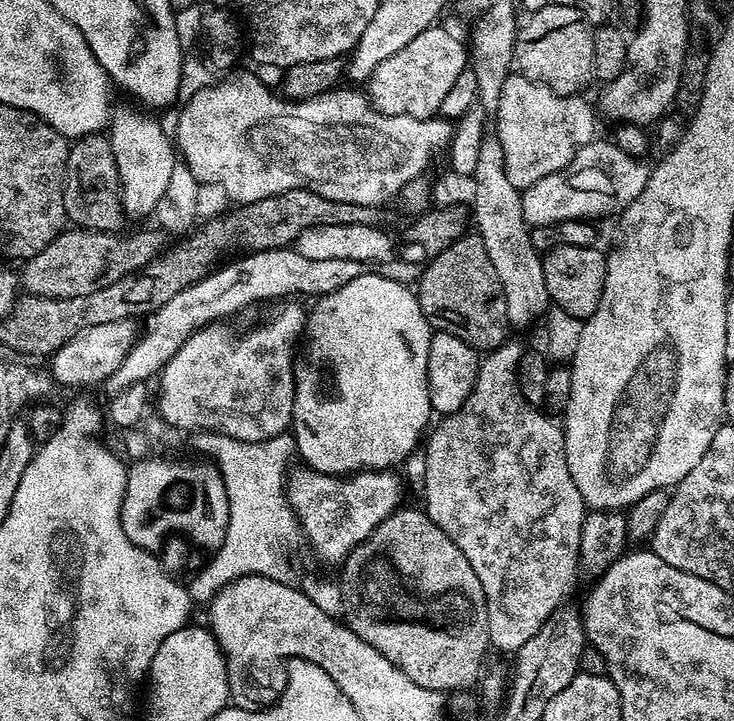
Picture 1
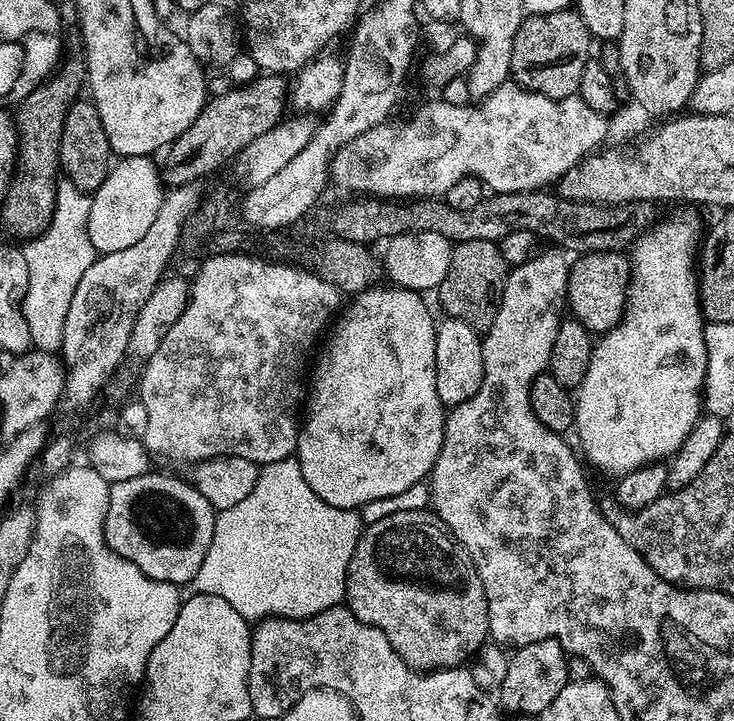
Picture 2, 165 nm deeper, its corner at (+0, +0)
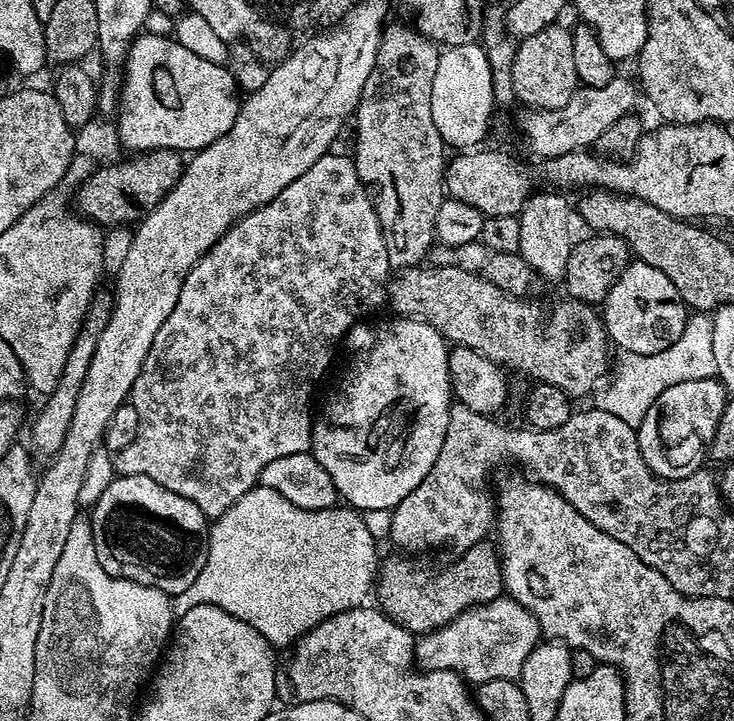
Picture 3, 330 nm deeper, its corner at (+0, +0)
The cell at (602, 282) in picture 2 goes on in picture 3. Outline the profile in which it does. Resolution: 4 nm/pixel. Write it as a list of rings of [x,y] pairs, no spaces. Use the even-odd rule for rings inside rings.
[[[636,260],[629,262],[626,270],[610,286],[602,305],[602,323],[608,331],[608,339],[617,344],[620,352],[633,352],[649,356],[666,350],[678,338],[686,326],[690,309],[683,298],[674,290],[674,282],[654,266]]]

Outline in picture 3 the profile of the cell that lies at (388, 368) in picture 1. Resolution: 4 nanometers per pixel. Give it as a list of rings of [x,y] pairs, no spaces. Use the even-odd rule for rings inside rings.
[[[391,318],[384,320],[381,324],[368,324],[361,322],[353,326],[346,337],[346,348],[348,344],[348,365],[340,376],[340,389],[324,404],[324,409],[319,409],[318,415],[312,421],[312,456],[322,464],[322,470],[330,474],[330,482],[334,482],[339,499],[345,505],[357,510],[368,512],[384,512],[396,508],[426,474],[430,474],[430,466],[434,466],[434,458],[438,458],[438,450],[442,450],[442,438],[446,438],[446,422],[450,418],[450,410],[454,403],[452,394],[452,383],[450,382],[450,370],[448,369],[449,345],[434,326],[430,326],[421,320],[411,318]]]

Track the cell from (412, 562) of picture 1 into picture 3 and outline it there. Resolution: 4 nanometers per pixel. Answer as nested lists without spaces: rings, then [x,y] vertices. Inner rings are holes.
[[[481,542],[463,549],[460,556],[453,564],[448,564],[445,568],[440,568],[437,572],[431,572],[424,564],[419,564],[416,560],[403,560],[396,556],[393,560],[388,560],[379,565],[378,579],[374,584],[374,596],[377,596],[378,607],[385,616],[401,624],[413,634],[423,634],[434,631],[436,628],[449,624],[454,617],[462,614],[467,608],[476,604],[486,603],[499,597],[502,592],[503,580],[500,574],[500,558],[495,543]]]

